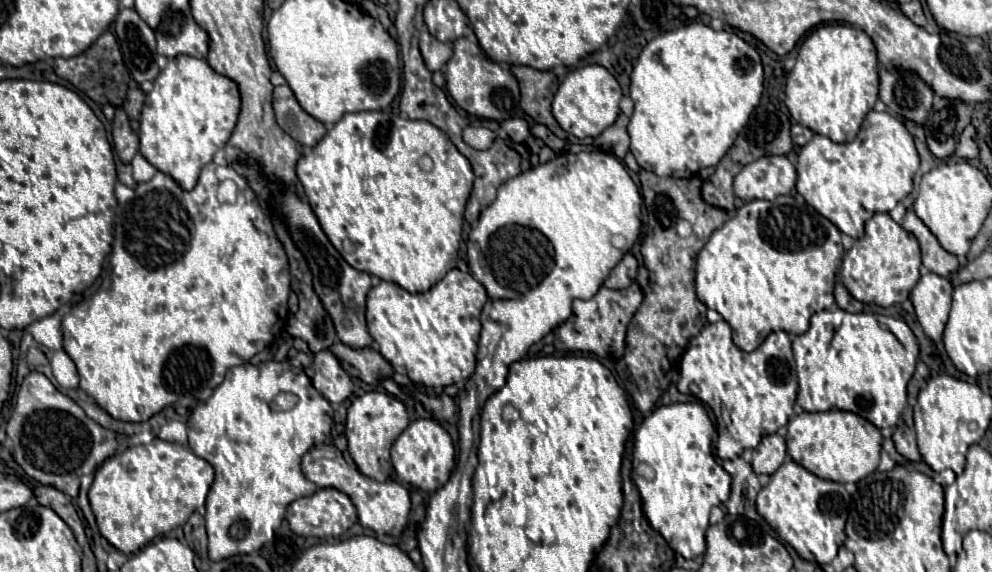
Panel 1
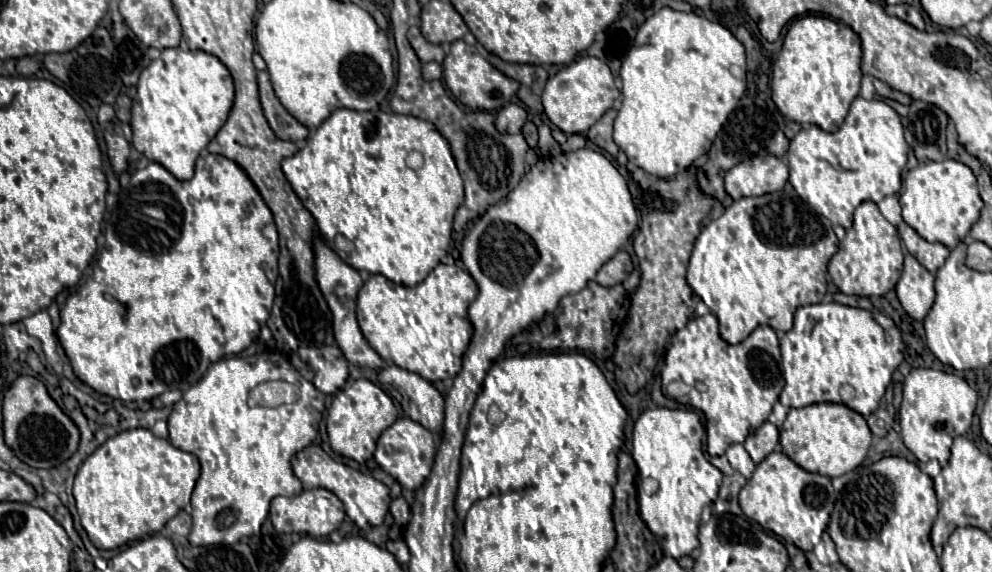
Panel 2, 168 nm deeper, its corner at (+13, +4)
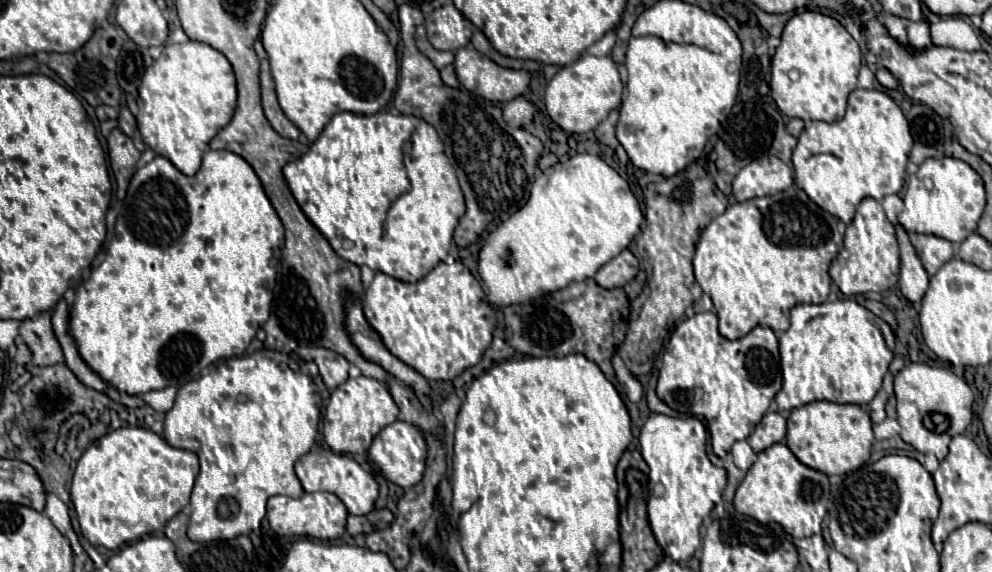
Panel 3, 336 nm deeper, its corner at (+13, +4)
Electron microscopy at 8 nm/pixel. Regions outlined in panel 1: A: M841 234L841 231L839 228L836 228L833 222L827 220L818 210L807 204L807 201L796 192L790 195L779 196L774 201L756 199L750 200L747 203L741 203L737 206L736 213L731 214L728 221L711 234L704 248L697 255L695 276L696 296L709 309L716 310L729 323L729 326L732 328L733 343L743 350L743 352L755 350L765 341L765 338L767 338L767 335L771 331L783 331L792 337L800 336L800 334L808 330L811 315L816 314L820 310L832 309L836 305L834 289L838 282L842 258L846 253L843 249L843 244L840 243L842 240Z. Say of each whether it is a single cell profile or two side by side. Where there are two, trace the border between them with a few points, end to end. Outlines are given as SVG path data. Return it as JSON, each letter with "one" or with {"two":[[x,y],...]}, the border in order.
{"A":"one"}

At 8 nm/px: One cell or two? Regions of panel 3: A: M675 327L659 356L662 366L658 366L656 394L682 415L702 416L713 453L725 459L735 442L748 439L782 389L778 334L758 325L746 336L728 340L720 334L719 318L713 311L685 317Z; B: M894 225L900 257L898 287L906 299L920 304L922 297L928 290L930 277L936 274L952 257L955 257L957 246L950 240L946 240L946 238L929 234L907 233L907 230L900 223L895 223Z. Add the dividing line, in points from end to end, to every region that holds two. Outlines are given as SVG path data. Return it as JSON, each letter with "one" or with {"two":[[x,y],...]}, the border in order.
{"A":"one","B":{"two":[[909,233],[910,243],[917,253],[921,265],[930,276]]}}

